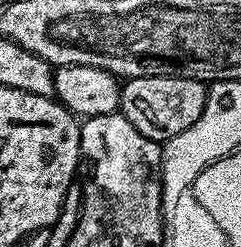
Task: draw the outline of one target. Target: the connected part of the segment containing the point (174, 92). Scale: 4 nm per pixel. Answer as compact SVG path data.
M153 75L152 77L128 77L122 82L119 90L119 108L122 113L141 135L149 139L166 143L171 138L181 135L205 111L207 102L208 82L184 77L170 77L169 75Z

